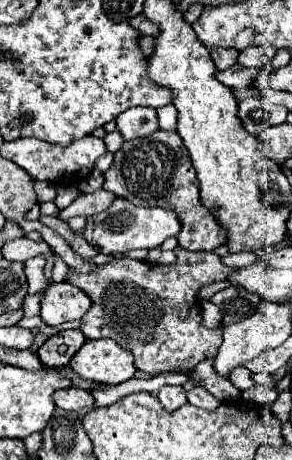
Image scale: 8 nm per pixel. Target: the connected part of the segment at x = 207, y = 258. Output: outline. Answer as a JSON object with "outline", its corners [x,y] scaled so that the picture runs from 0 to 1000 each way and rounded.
{"outline":[[[606,539],[606,570],[579,578],[387,565],[332,578],[312,596],[236,587],[229,613],[271,622],[318,657],[277,691],[277,722],[298,735],[387,735],[408,752],[455,765],[469,804],[545,813],[606,800],[661,804],[688,783],[743,770],[764,717],[709,717],[688,709],[675,635],[702,617],[771,609],[791,591],[798,583],[771,578],[729,548]]]}

